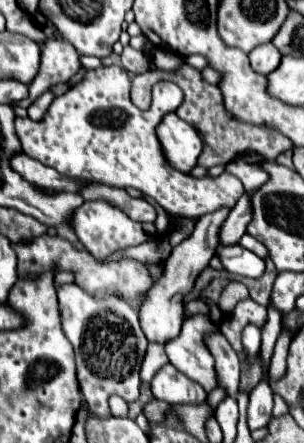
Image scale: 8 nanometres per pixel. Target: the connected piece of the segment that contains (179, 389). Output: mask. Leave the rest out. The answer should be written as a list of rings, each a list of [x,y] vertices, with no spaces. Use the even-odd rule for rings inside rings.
[[[173,364],[163,366],[155,374],[151,382],[151,392],[157,400],[165,400],[169,404],[199,404],[207,398],[203,386],[189,380]]]

